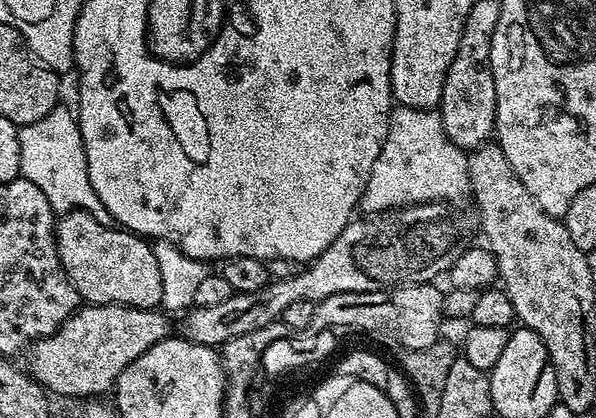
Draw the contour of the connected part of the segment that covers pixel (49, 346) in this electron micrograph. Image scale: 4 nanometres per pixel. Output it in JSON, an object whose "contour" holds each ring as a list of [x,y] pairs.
{"contour":[[[85,304],[77,308],[71,317],[67,317],[52,336],[41,337],[31,346],[31,376],[52,395],[57,393],[60,397],[99,398],[96,397],[99,393],[104,393],[107,389],[109,392],[115,386],[118,375],[122,375],[122,371],[126,371],[126,367],[130,367],[130,363],[138,359],[138,355],[142,355],[147,349],[154,347],[154,343],[169,336],[168,321],[163,315],[165,316],[163,312],[156,309],[135,309],[129,305]]]}

